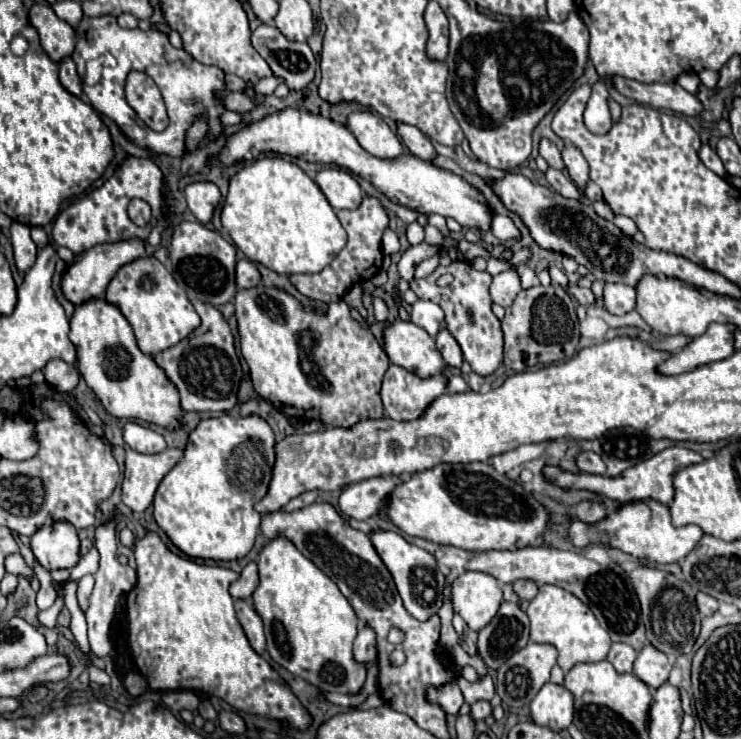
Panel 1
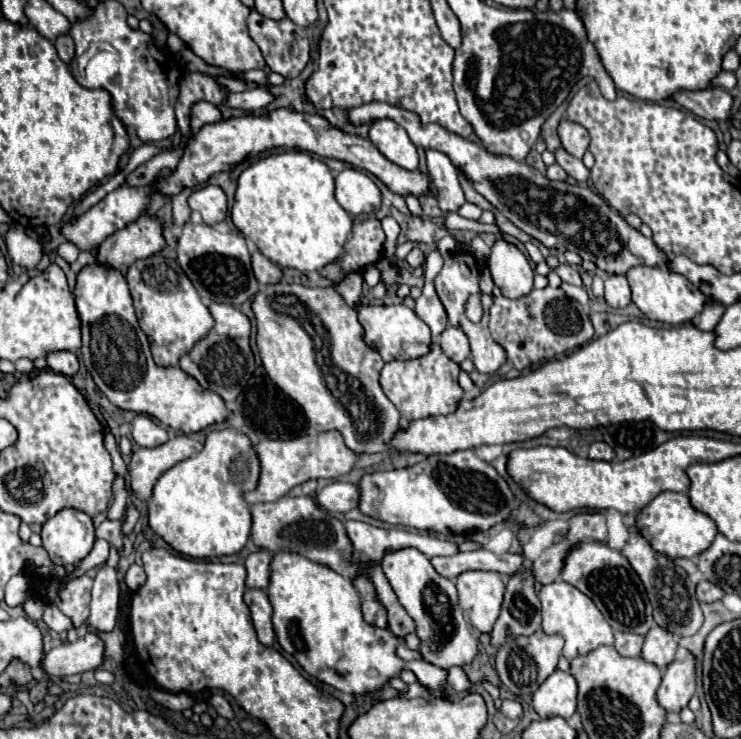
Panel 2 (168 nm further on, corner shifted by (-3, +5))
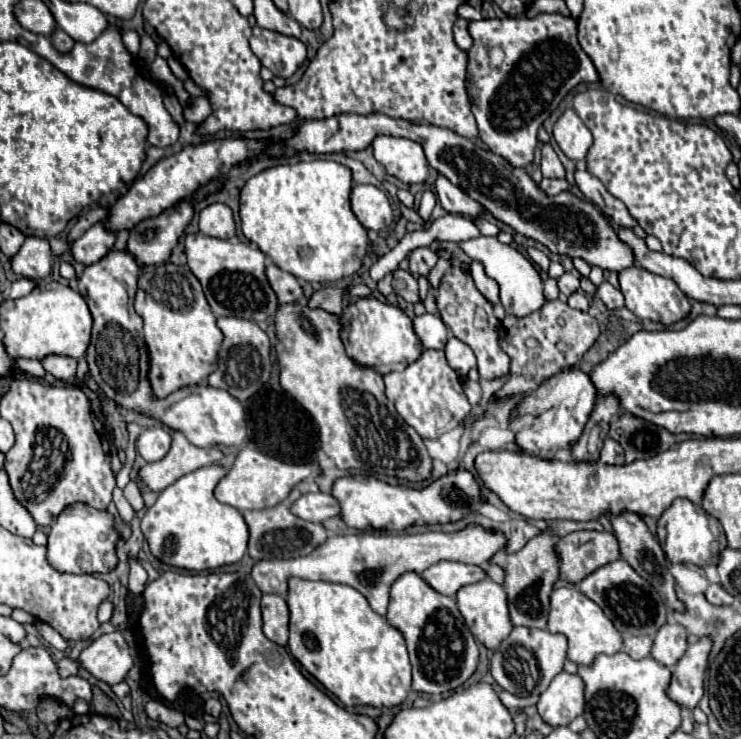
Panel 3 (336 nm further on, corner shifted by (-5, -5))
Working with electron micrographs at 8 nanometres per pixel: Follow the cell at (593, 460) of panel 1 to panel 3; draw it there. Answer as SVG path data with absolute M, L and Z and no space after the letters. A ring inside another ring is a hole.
M606 438L606 440L604 440L604 446L602 446L602 450L600 450L598 462L602 462L602 464L624 464L622 446L618 446L618 442Z

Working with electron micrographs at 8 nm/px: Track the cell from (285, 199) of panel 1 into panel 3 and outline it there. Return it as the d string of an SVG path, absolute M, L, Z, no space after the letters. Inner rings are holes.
M328 160L280 164L252 176L240 192L240 222L244 236L254 242L278 268L304 282L334 282L352 276L366 256L368 234L350 210L350 170Z

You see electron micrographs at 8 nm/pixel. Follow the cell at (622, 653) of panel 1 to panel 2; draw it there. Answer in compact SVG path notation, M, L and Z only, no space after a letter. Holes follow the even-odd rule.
M616 632L616 642L614 648L618 650L620 656L640 656L642 652L642 636L636 634L626 634L626 632Z

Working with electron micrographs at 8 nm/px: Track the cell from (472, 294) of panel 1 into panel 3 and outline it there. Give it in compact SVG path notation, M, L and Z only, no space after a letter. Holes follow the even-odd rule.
M452 266L444 274L444 278L438 286L436 302L438 302L438 310L440 310L440 316L442 316L444 324L452 330L452 334L458 340L468 344L472 348L472 352L476 354L480 378L492 380L492 378L506 376L510 360L498 346L498 326L500 326L500 322L492 314L492 304L476 290L472 276L468 272L464 272L460 266Z

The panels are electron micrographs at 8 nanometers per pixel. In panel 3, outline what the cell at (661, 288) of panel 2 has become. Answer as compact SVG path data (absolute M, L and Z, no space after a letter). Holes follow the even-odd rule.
M632 266L632 268L622 270L618 274L618 280L620 280L620 290L626 298L626 308L642 320L652 320L652 322L660 322L664 326L672 326L690 314L692 304L690 304L688 296L670 278L662 278L640 266Z

